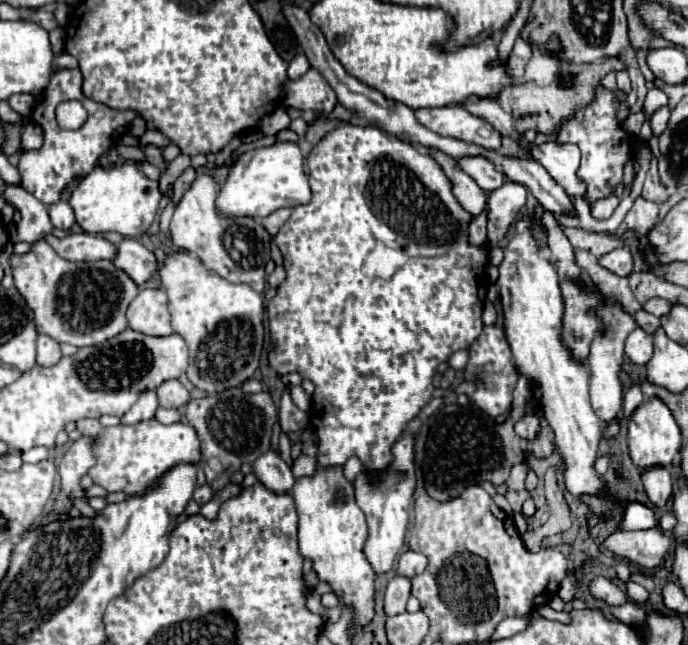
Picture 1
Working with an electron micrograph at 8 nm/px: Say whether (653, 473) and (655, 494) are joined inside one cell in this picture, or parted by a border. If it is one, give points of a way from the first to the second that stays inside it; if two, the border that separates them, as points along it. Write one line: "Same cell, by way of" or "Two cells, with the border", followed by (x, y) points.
Same cell, by way of (653, 484)

